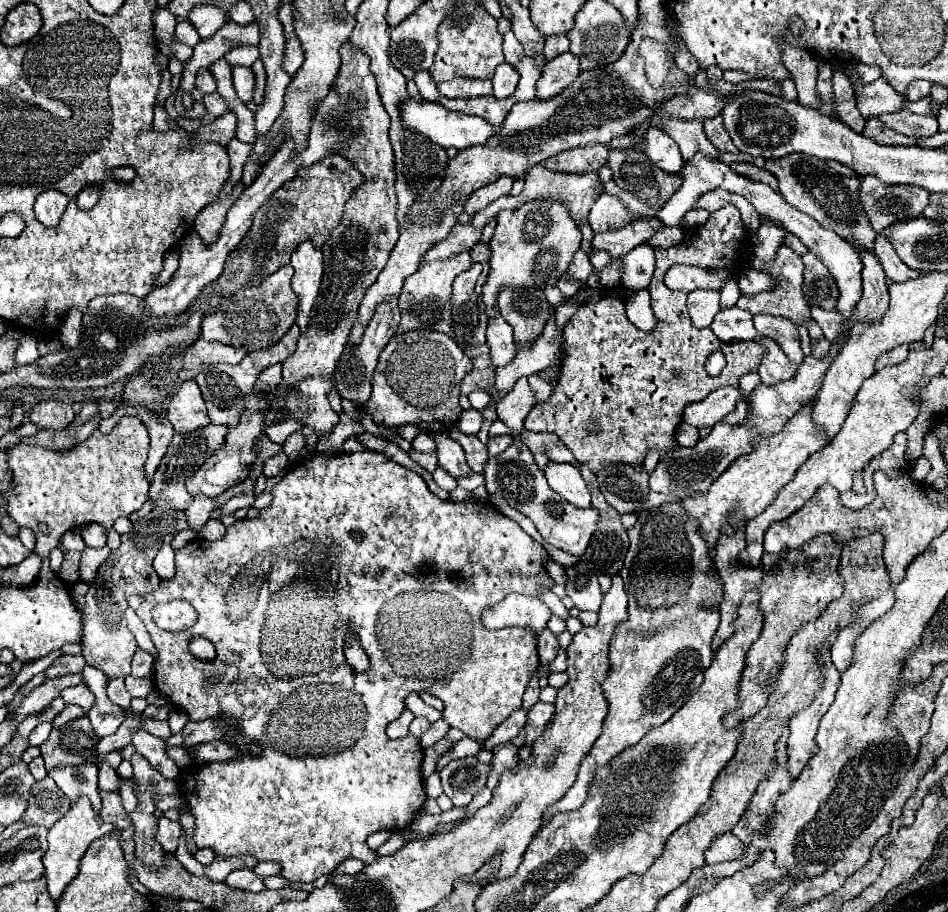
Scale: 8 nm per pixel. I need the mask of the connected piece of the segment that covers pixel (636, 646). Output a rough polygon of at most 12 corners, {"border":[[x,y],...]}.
{"border":[[681,502],[643,510],[619,576],[609,714],[577,782],[697,692],[715,564]]}

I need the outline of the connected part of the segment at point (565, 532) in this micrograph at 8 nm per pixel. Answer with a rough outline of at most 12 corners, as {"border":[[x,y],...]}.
{"border":[[515,440],[485,464],[485,488],[533,520],[553,546],[581,556],[595,508],[559,498]]}

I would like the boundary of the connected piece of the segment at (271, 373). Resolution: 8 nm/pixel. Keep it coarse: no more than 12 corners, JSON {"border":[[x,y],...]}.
{"border":[[281,364],[263,370],[259,380],[267,386],[281,382]]}

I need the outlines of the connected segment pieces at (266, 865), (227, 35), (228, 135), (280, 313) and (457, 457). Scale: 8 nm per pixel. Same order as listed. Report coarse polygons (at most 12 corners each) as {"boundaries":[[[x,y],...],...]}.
{"boundaries":[[[259,862],[259,876],[279,876],[281,866],[273,862]],[[225,22],[193,48],[179,90],[193,92],[195,74],[231,48],[259,44],[257,24]],[[233,112],[215,118],[197,132],[187,132],[189,144],[217,142],[227,146],[235,136]],[[293,267],[223,300],[203,338],[259,350],[297,318]],[[449,432],[435,434],[439,466],[459,478],[471,474],[465,452]]]}

